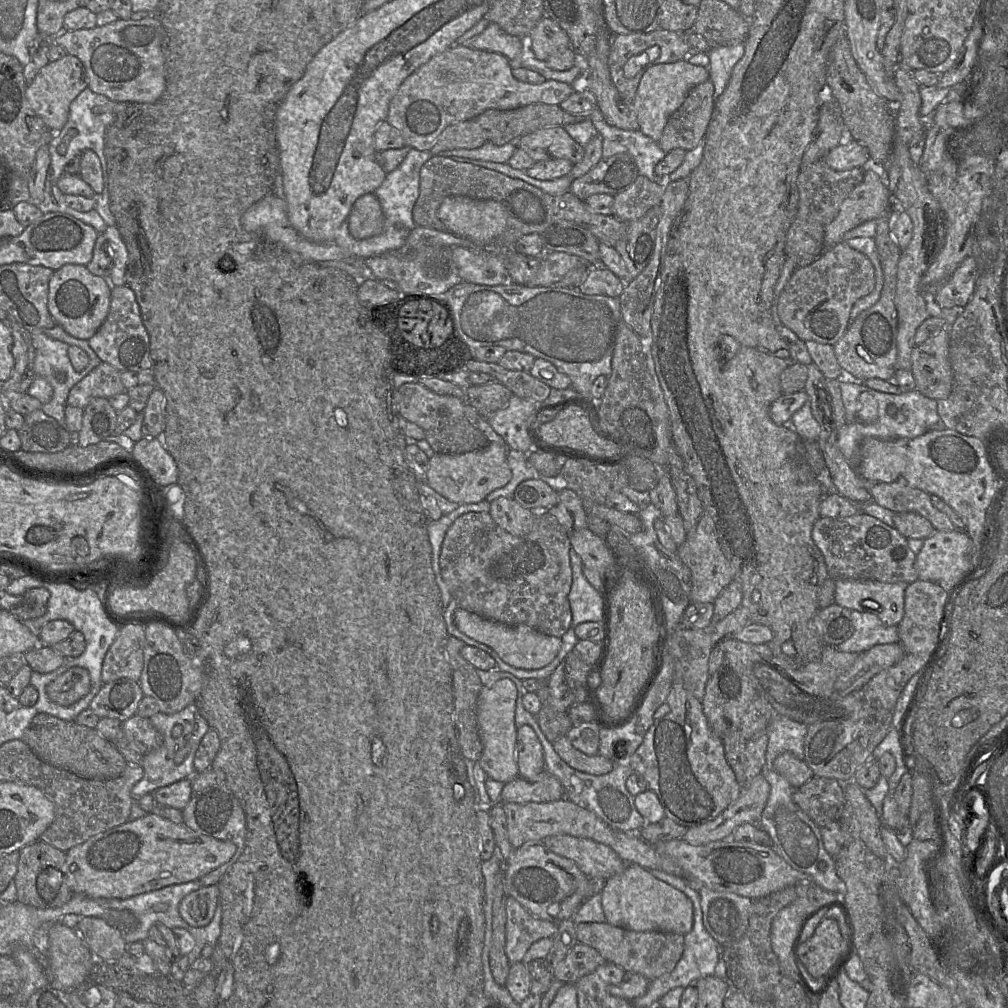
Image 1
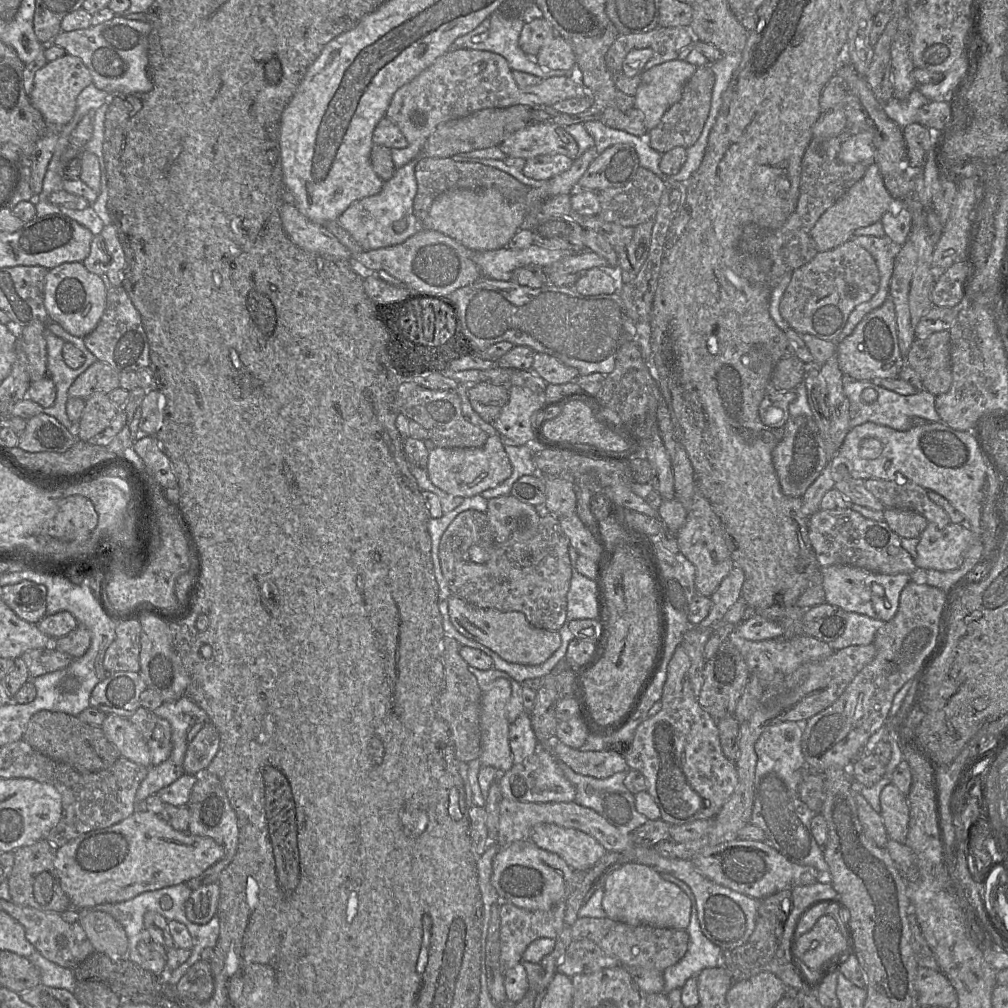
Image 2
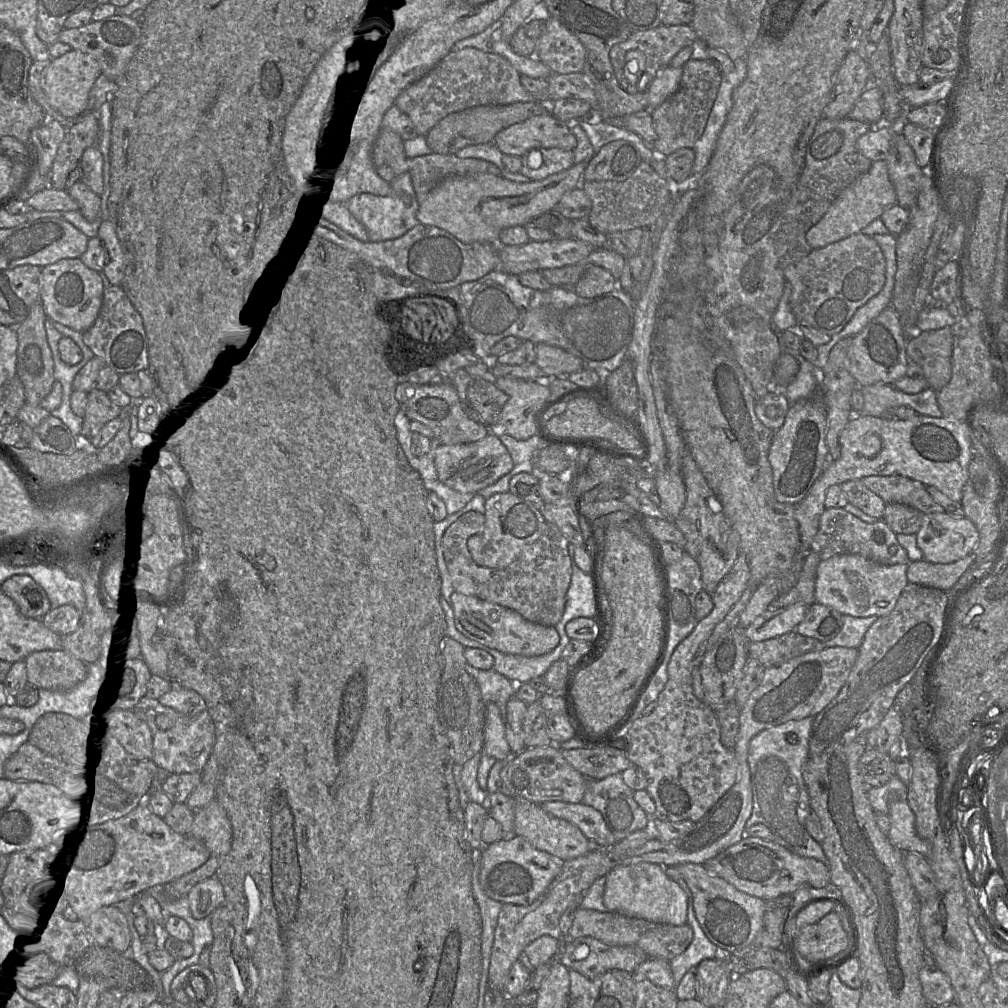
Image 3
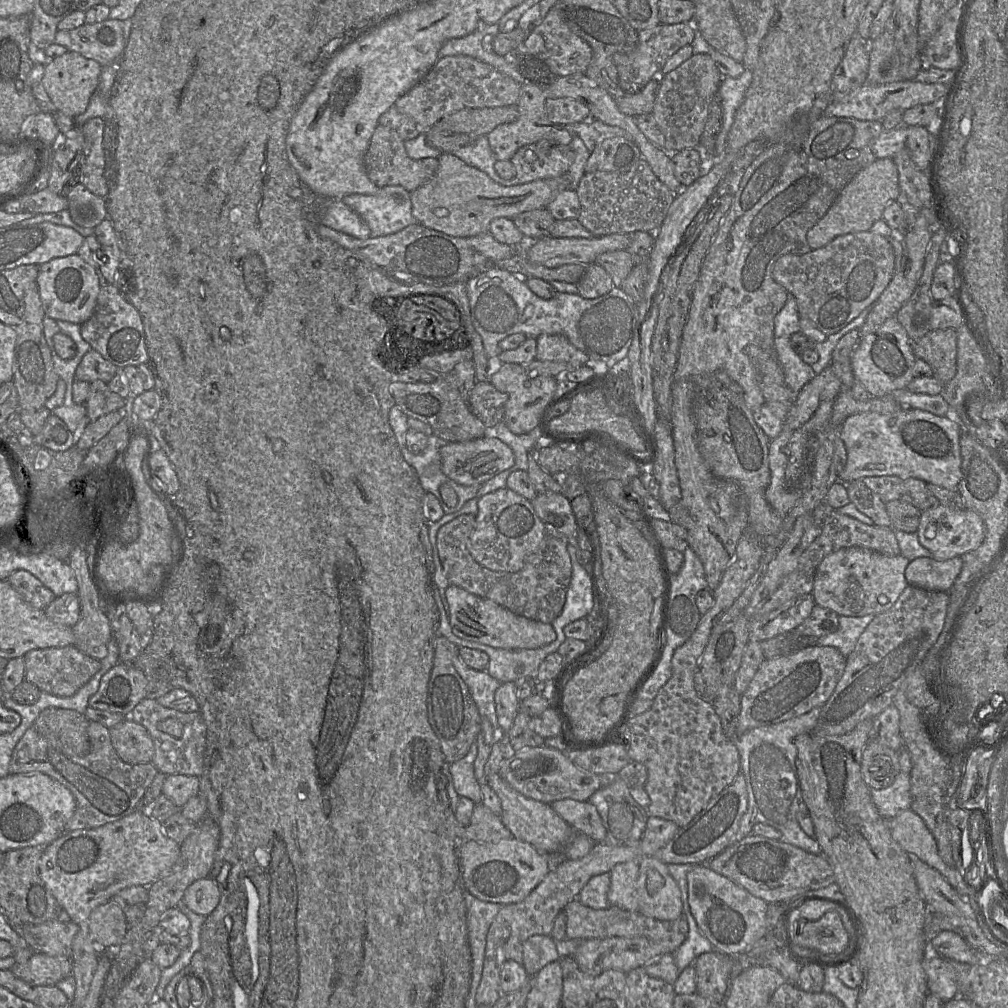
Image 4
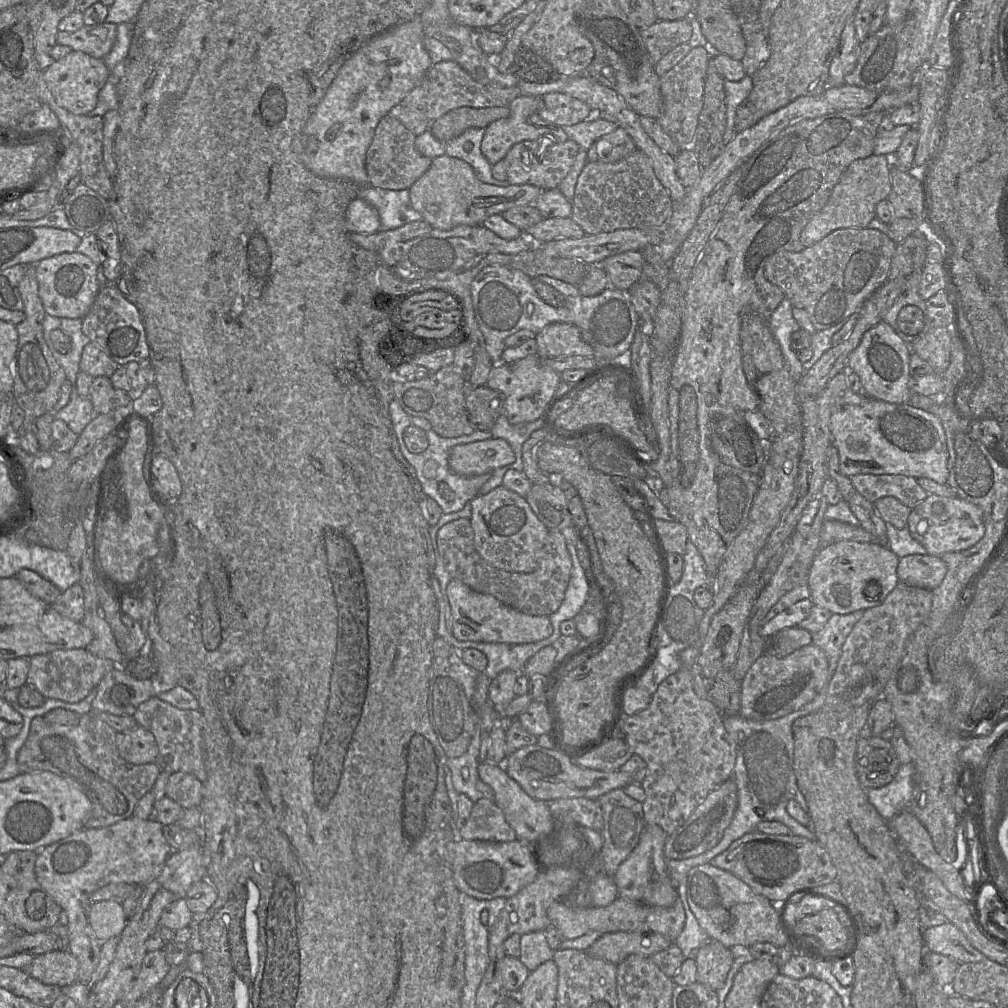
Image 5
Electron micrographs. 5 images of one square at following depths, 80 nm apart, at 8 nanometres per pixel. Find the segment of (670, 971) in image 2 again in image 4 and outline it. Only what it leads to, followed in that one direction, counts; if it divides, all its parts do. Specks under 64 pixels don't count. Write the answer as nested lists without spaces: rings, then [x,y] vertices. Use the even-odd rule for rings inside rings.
[[[688,886],[687,889],[687,902],[683,903],[683,913],[688,922],[688,935],[685,941],[673,953],[675,964],[679,973],[689,965],[693,965],[695,959],[706,952],[714,950],[710,941],[699,930],[696,920],[693,917],[689,903],[688,903]]]

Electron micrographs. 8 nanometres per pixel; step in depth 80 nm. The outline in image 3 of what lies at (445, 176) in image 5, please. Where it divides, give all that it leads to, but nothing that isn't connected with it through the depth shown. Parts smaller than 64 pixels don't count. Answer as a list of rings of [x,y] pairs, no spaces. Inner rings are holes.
[[[577,163],[542,180],[523,183],[489,173],[451,175],[439,182],[418,203],[416,219],[419,224],[447,231],[462,243],[498,244],[503,229],[524,226],[533,218],[554,209],[567,191],[579,187],[587,163]]]

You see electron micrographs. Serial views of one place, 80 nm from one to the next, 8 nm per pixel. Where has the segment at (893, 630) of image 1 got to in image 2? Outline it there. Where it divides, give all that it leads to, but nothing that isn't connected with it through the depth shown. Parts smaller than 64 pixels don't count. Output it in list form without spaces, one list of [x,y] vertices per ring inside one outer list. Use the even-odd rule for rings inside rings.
[[[847,612],[843,634],[835,641],[828,643],[828,645],[834,651],[838,651],[849,646],[872,644],[877,631],[884,626],[884,624],[883,621],[866,615]]]

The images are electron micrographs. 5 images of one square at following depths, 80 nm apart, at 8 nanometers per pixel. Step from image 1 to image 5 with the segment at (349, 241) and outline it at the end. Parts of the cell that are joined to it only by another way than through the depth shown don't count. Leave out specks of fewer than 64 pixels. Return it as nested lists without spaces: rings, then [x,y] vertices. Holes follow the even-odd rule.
[[[360,186],[358,197],[375,207],[380,217],[380,231],[399,228],[410,222],[423,220],[410,200],[409,189],[390,190]]]

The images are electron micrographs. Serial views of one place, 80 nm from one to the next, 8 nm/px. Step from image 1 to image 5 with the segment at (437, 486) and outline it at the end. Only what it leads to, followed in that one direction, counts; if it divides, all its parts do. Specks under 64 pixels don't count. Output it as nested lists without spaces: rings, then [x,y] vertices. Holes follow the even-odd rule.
[[[489,438],[454,446],[449,452],[449,467],[460,476],[477,476],[511,465],[516,457],[509,443]]]

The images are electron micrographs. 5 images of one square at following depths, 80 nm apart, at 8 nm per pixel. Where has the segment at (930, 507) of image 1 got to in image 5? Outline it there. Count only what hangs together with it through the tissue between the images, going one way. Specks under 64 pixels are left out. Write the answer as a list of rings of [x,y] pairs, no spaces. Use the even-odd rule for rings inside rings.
[[[856,474],[850,477],[855,489],[874,503],[882,497],[895,497],[913,509],[924,501],[929,493],[914,477],[899,474]]]

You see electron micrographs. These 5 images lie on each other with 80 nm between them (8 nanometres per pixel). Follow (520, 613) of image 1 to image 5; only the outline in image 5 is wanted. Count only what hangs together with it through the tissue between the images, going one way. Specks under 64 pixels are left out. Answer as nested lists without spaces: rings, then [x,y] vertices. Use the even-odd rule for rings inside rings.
[[[459,518],[446,523],[440,528],[437,541],[438,550],[451,577],[461,581],[474,591],[492,595],[507,606],[532,616],[549,617],[560,608],[572,571],[572,558],[567,541],[561,532],[549,532],[543,547],[537,552],[537,568],[530,573],[508,572],[487,563],[475,546],[474,530],[469,518]]]

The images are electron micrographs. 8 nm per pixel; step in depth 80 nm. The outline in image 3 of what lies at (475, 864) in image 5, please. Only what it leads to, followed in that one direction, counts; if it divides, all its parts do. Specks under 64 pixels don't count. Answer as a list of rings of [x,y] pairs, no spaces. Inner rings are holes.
[[[514,836],[505,838],[489,845],[483,845],[480,850],[479,883],[485,894],[503,904],[528,906],[535,902],[548,889],[552,881],[559,875],[562,863],[550,854],[533,847],[525,838]]]

